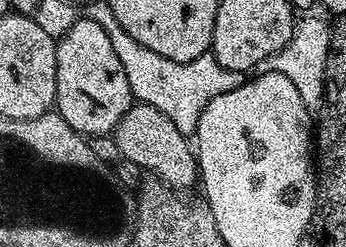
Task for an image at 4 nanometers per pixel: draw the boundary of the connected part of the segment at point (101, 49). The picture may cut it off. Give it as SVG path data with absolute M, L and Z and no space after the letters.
M78 19L65 34L56 42L56 62L58 63L58 75L56 76L56 103L55 112L60 114L74 131L78 131L85 138L102 137L111 134L118 127L120 120L126 115L126 111L134 103L130 91L130 79L126 79L126 71L118 55L114 55L114 47L110 44L110 35L98 22L93 19Z

